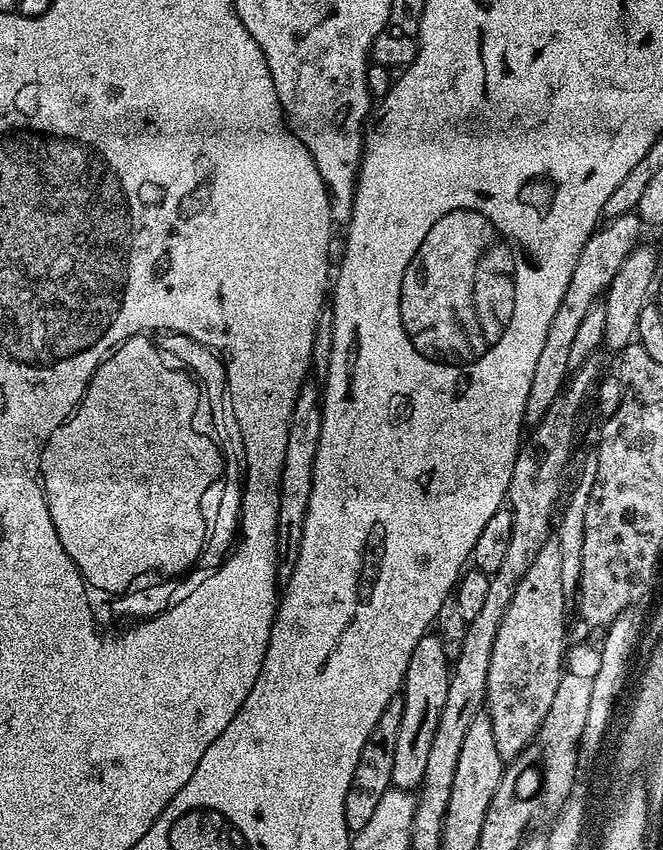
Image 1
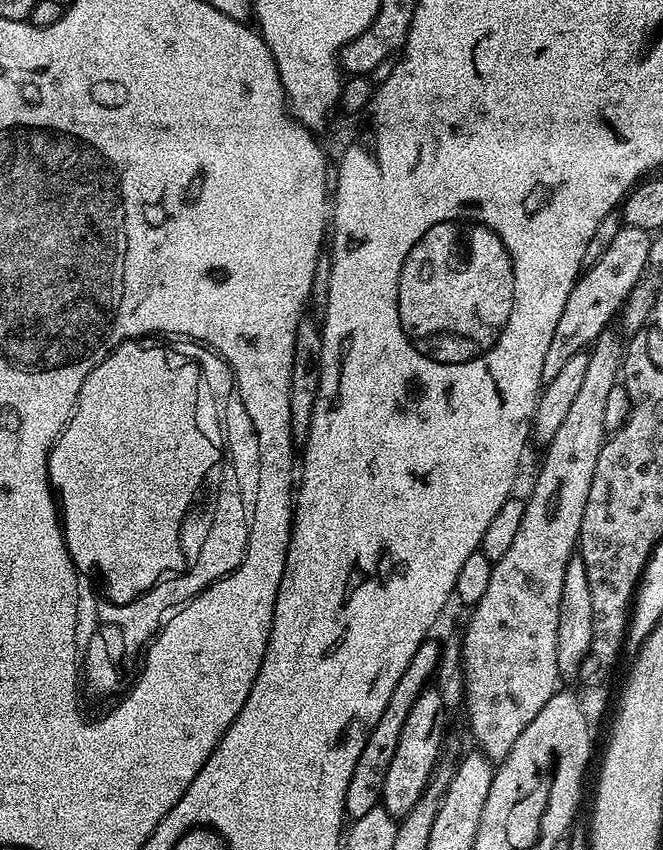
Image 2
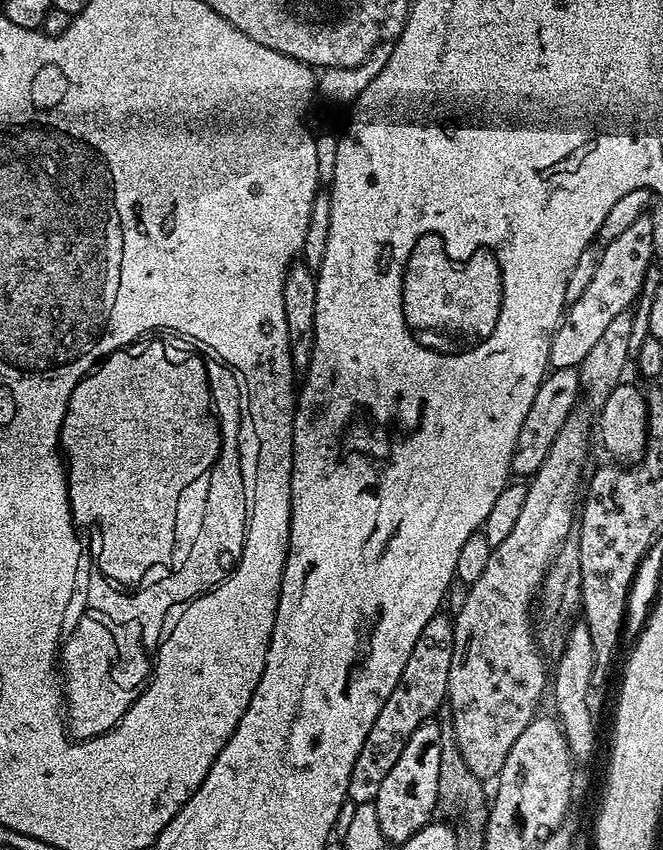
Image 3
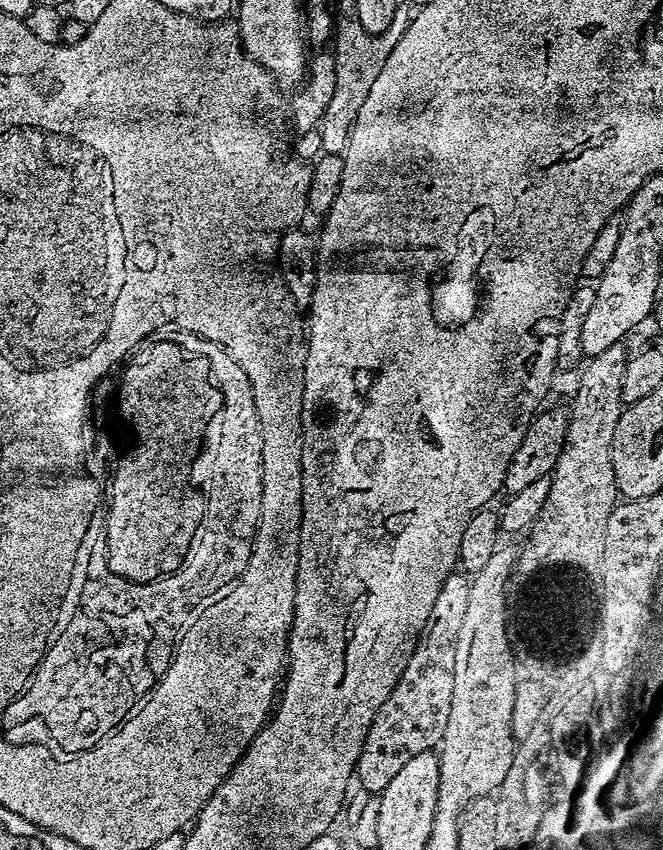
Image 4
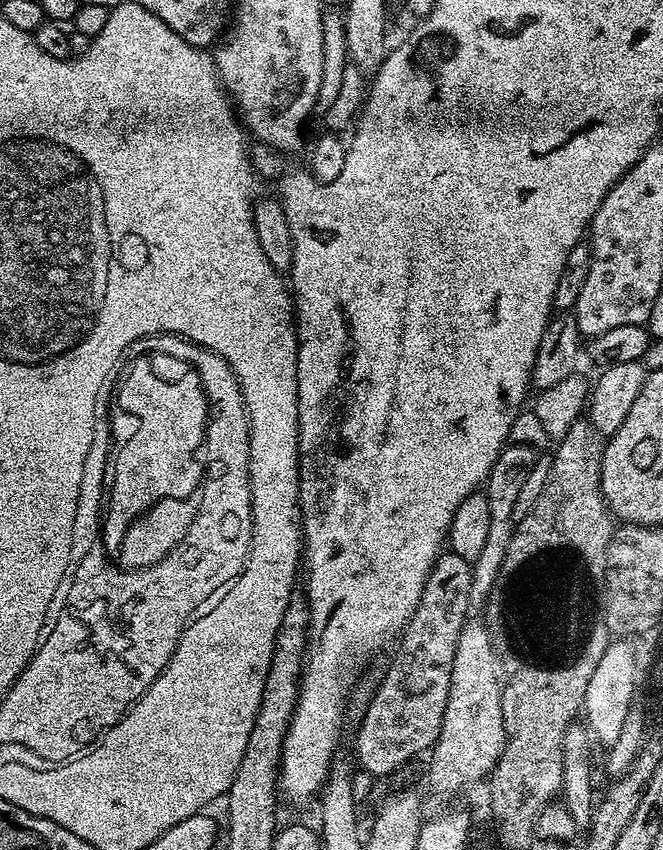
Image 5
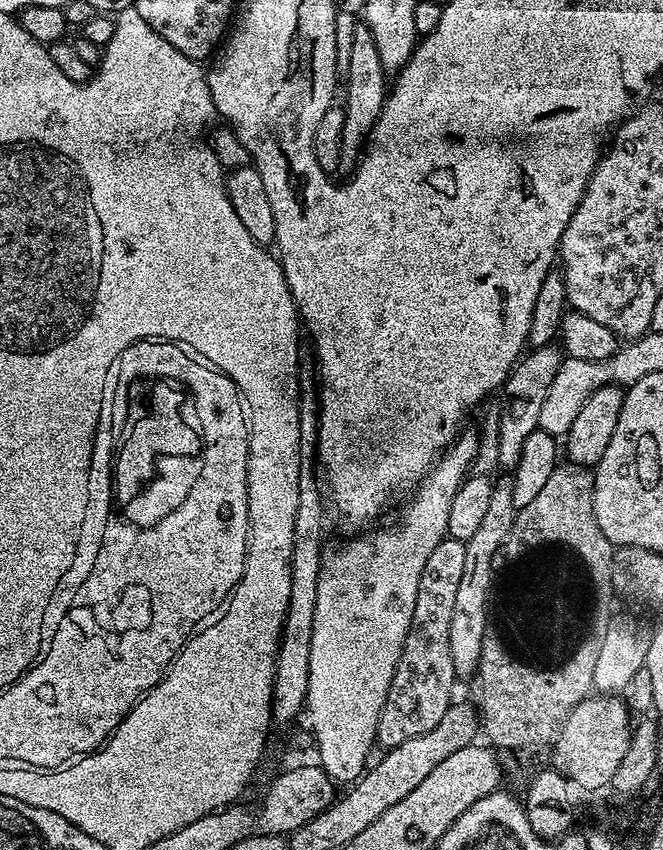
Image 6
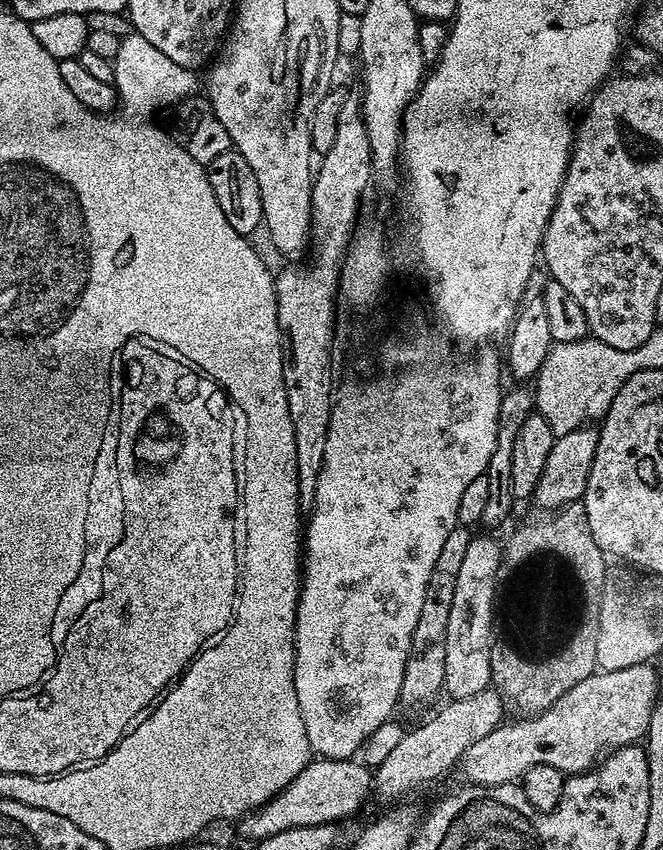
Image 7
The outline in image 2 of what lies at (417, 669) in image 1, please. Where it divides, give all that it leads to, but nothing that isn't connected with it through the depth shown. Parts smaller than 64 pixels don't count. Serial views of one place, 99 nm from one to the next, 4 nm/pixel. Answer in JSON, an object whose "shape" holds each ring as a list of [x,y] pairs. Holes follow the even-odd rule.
{"shape":[[[435,686],[425,688],[418,702],[414,702],[414,707],[410,710],[409,717],[406,718],[406,726],[402,726],[402,738],[398,738],[398,750],[394,750],[390,770],[386,770],[382,806],[391,816],[397,818],[405,816],[413,809],[418,798],[422,798],[422,790],[446,743],[444,717],[446,717],[446,711],[442,704],[442,694]]]}

